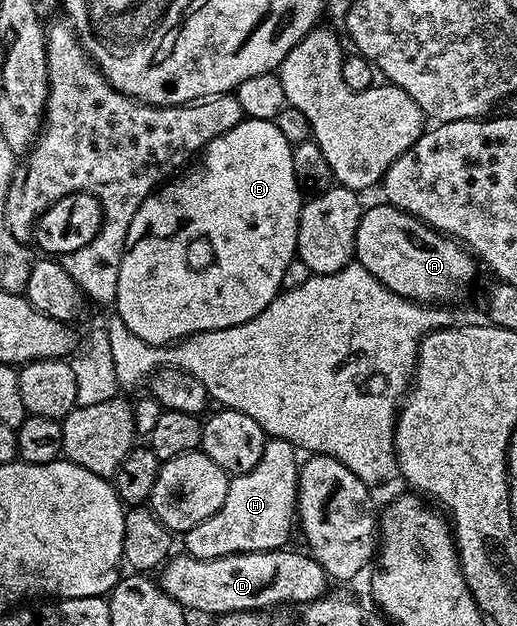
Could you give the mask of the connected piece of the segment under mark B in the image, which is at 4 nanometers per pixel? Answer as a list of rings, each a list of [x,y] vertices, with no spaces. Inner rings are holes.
[[[243,118],[240,125],[228,129],[228,133],[216,137],[209,145],[202,148],[196,162],[185,172],[187,175],[183,179],[174,177],[163,183],[144,201],[144,205],[140,205],[140,209],[136,209],[136,217],[132,217],[132,225],[128,225],[126,248],[120,261],[120,281],[116,300],[116,313],[124,321],[124,325],[128,325],[132,333],[136,333],[136,337],[149,343],[169,345],[179,339],[185,339],[188,335],[195,335],[197,331],[228,329],[232,325],[240,325],[256,317],[256,313],[263,311],[280,294],[284,269],[296,258],[298,218],[304,202],[304,195],[301,195],[303,192],[300,190],[292,165],[293,152],[294,148],[288,137],[280,133],[275,120]]]

